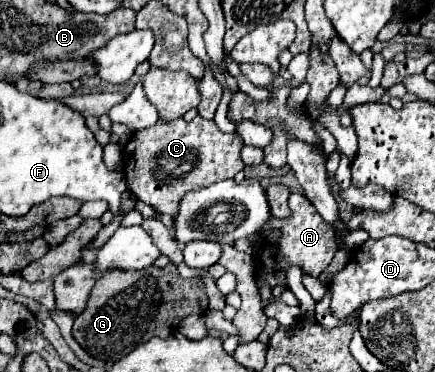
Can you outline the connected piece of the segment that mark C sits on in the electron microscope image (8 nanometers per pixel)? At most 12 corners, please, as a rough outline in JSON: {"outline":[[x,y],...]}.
{"outline":[[200,116],[124,146],[136,200],[174,216],[186,190],[244,170],[238,134]]}

